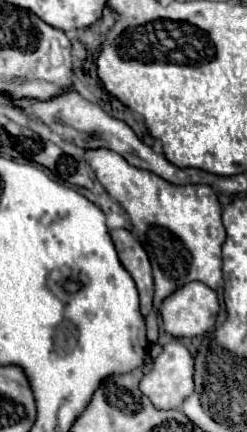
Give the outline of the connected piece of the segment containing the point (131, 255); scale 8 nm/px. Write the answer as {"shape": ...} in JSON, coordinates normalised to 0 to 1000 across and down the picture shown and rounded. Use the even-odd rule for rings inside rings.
{"shape":[[[514,530],[449,535],[457,567],[482,586],[490,613],[522,627],[538,641],[563,688],[571,688],[571,729],[603,729],[619,715],[619,641],[611,641],[611,613],[595,600],[595,586],[579,581],[571,563],[547,553],[538,539]]]}

